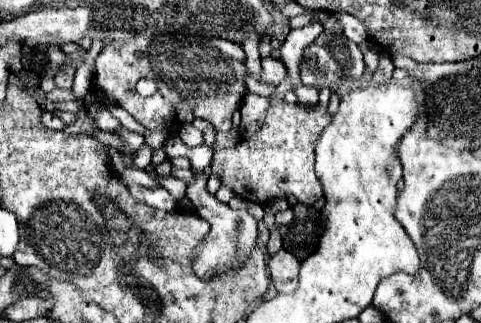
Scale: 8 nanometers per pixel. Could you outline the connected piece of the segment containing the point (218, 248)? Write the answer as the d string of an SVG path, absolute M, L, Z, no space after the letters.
M196 173L196 181L188 185L188 199L196 205L200 217L204 217L210 223L208 235L194 249L194 259L192 259L194 273L200 279L212 279L216 275L236 269L256 243L256 237L258 237L256 219L246 209L230 209L226 203L220 203L214 195L210 195L206 191L206 177L202 173Z

